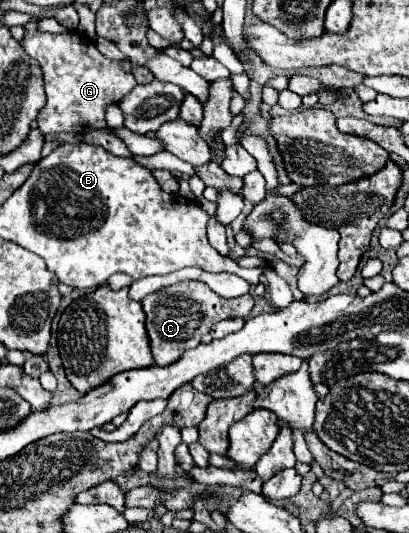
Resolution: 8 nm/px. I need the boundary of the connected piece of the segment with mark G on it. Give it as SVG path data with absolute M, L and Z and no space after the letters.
M29 20L25 28L23 48L39 62L45 76L47 104L41 108L37 122L43 134L53 132L87 132L93 128L105 128L105 108L121 102L121 98L137 86L133 74L125 74L119 62L109 60L97 48L89 48L89 40L75 34L51 34L41 32L39 20Z

